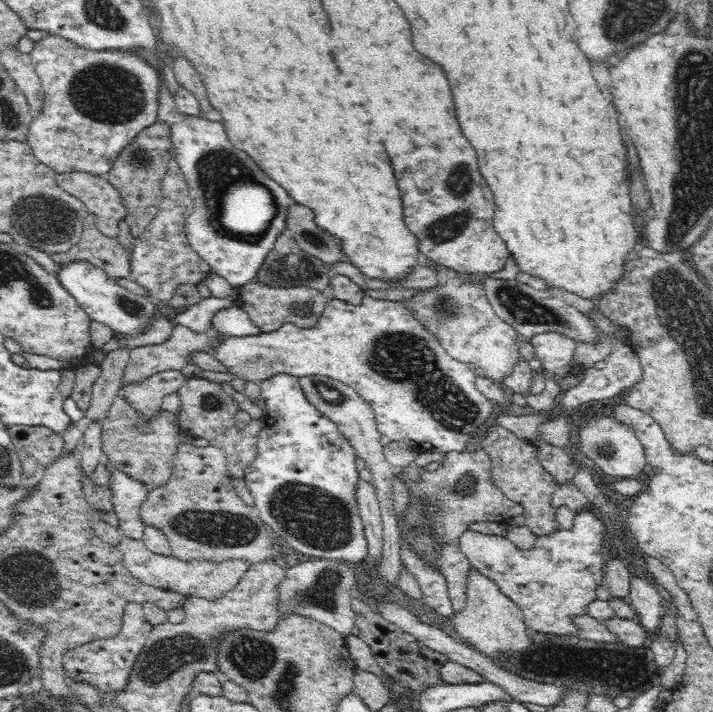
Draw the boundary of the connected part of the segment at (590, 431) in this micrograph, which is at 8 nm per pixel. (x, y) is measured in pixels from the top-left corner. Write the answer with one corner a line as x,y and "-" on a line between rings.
594,418
590,422
584,422
580,446
588,454
588,458
592,458
610,476
620,476
620,480
643,477
642,469
647,464
647,458
644,457
642,444
634,435
634,431
618,419

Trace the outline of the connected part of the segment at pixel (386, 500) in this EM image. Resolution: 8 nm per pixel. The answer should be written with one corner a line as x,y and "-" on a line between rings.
308,375
300,377
299,383
304,394
307,395
308,402
337,425
340,432
354,447
357,456
368,466
368,471
373,477
371,484
375,488
384,521
384,556
377,566
381,572
379,581
389,582
395,586
401,568
398,516
396,516
396,512
393,512
392,478
396,469
386,460
385,446
380,442
380,431
377,429
374,410
368,405
365,398
360,397
360,394
356,393
350,385
338,379
322,375

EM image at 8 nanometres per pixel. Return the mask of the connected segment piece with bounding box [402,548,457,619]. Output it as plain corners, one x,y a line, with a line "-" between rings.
404,548
402,558
408,564
408,572
416,577
417,584
420,584
424,604
432,607
448,619
453,619
457,612
454,611
448,591
447,580
439,573
438,567
434,564
424,562
422,558
412,556
414,552

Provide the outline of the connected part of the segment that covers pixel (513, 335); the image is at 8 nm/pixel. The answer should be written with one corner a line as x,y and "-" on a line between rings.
454,277
443,284
417,291
404,302
410,307
411,314
458,362
472,363
478,373
499,384
514,374
522,358
518,339
521,334
496,314
477,278

